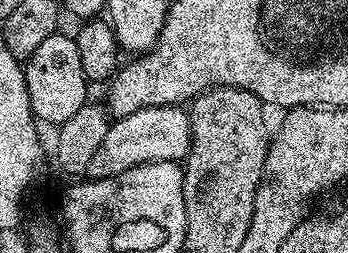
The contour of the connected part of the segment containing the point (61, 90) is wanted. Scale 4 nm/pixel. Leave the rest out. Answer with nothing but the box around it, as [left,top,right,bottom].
[24,32,90,128]

